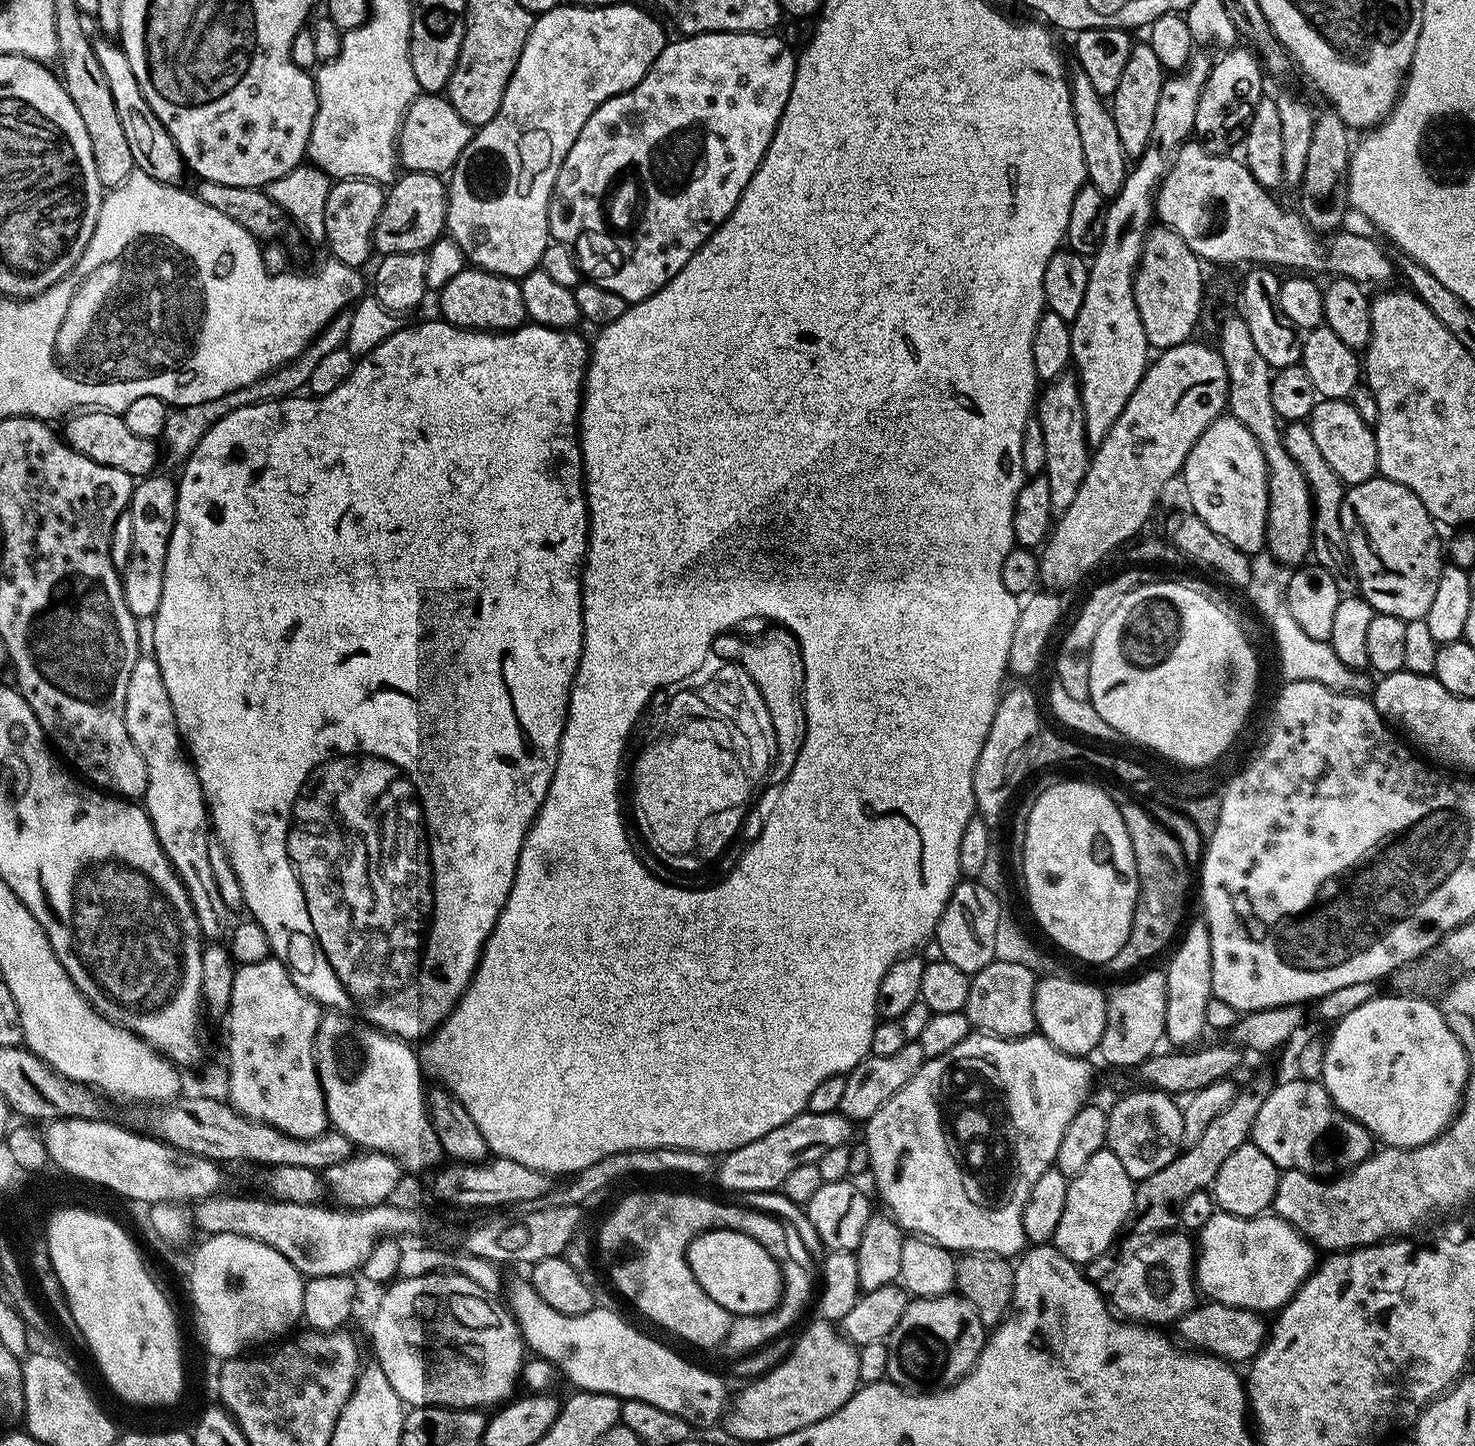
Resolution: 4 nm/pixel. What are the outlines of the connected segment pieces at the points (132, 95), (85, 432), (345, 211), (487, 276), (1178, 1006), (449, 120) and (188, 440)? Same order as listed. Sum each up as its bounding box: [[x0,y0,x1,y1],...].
[[93,38,186,184],[63,410,157,478],[324,176,385,270],[439,266,528,332],[1164,918,1212,1046],[399,95,473,173],[161,310,352,464]]

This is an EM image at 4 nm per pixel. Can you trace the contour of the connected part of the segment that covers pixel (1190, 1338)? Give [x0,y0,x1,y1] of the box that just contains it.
[1175,1302,1269,1366]

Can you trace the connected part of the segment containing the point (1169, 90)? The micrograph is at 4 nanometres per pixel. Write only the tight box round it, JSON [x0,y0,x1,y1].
[1071,50,1214,446]

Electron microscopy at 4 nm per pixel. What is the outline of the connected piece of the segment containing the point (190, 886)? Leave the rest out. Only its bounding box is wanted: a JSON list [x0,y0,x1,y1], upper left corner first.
[124,654,230,942]

